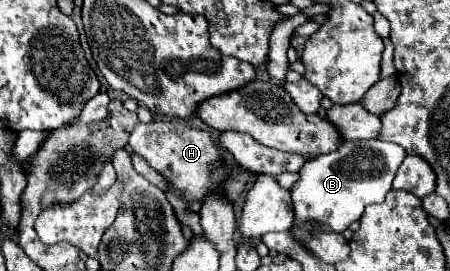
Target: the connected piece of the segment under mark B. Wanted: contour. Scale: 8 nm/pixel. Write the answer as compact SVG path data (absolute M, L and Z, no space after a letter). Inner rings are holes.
M383 140L343 142L339 150L309 160L299 170L299 180L291 188L295 228L305 228L309 236L317 230L343 232L351 222L359 220L365 206L383 202L391 190L393 176L407 152L399 144Z

